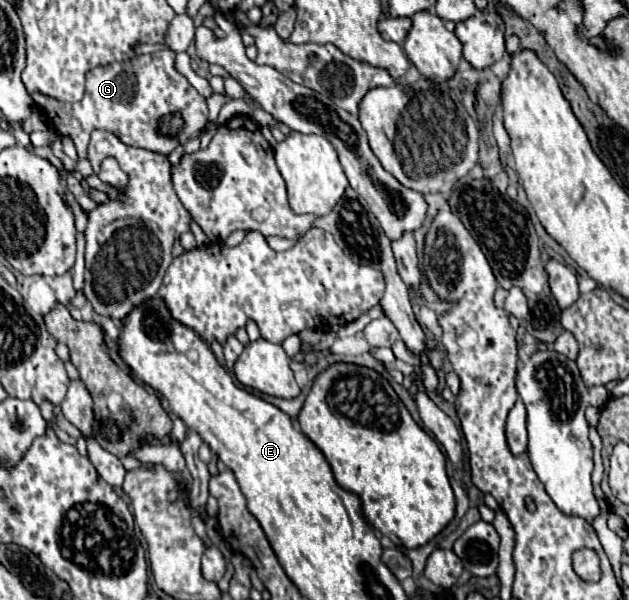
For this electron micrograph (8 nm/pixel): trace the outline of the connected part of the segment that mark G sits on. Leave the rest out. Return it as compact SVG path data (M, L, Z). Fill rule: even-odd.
M168 48L146 54L146 56L136 56L130 62L114 62L114 64L98 66L98 68L90 70L86 74L86 94L84 94L82 102L78 102L78 104L64 104L64 102L50 98L50 96L40 94L40 92L34 92L32 100L36 102L36 108L42 112L44 120L48 124L52 124L56 132L66 134L74 140L74 146L78 150L78 158L86 158L86 146L88 146L88 140L90 140L90 130L94 130L94 128L110 130L112 134L116 134L126 144L144 146L150 152L158 152L158 154L168 157L175 150L175 145L179 143L179 140L184 140L184 138L182 138L182 134L180 134L178 140L160 135L158 132L158 118L160 116L164 116L168 112L180 112L182 118L184 118L184 130L196 130L196 136L200 136L206 130L206 124L208 124L206 98L202 94L198 94L196 88L192 88L188 84L188 80L174 70L172 50L168 50Z

